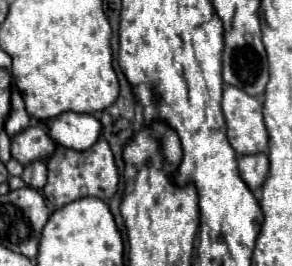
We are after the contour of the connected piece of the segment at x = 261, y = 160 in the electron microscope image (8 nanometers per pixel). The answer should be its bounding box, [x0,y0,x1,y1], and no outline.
[238,153,268,189]

